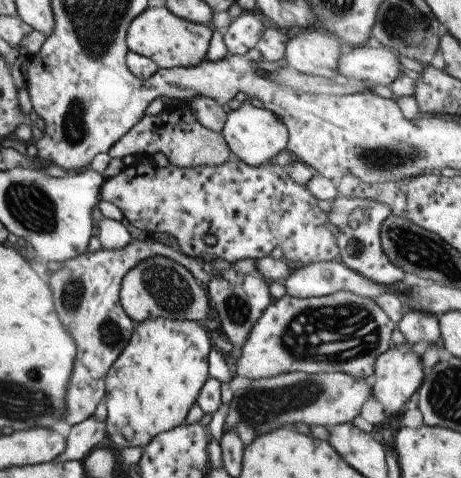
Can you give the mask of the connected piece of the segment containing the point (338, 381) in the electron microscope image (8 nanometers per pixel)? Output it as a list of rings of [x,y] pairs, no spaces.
[[[291,372],[285,375],[254,379],[246,388],[233,392],[228,417],[223,430],[236,430],[242,444],[252,444],[258,436],[294,424],[330,427],[352,422],[372,398],[372,386],[366,378],[356,380],[344,372],[306,374]]]

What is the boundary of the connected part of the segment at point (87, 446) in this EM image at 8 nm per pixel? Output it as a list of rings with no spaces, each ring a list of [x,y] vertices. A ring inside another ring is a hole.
[[[90,416],[71,426],[70,434],[66,436],[66,450],[56,461],[83,461],[90,450],[96,448],[106,435],[106,420],[100,421],[96,416]]]

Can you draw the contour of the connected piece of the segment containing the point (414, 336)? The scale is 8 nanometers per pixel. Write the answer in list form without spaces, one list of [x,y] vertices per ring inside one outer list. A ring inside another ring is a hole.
[[[409,308],[398,326],[408,344],[418,344],[418,342],[440,344],[439,317],[434,314],[425,314],[422,310]]]

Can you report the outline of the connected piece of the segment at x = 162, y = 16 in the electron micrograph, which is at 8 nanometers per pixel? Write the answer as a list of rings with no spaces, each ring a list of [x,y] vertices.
[[[165,6],[146,7],[136,18],[132,19],[127,30],[126,44],[129,50],[150,58],[160,69],[188,68],[198,66],[206,59],[208,45],[214,29],[206,24],[194,24],[172,14]]]

